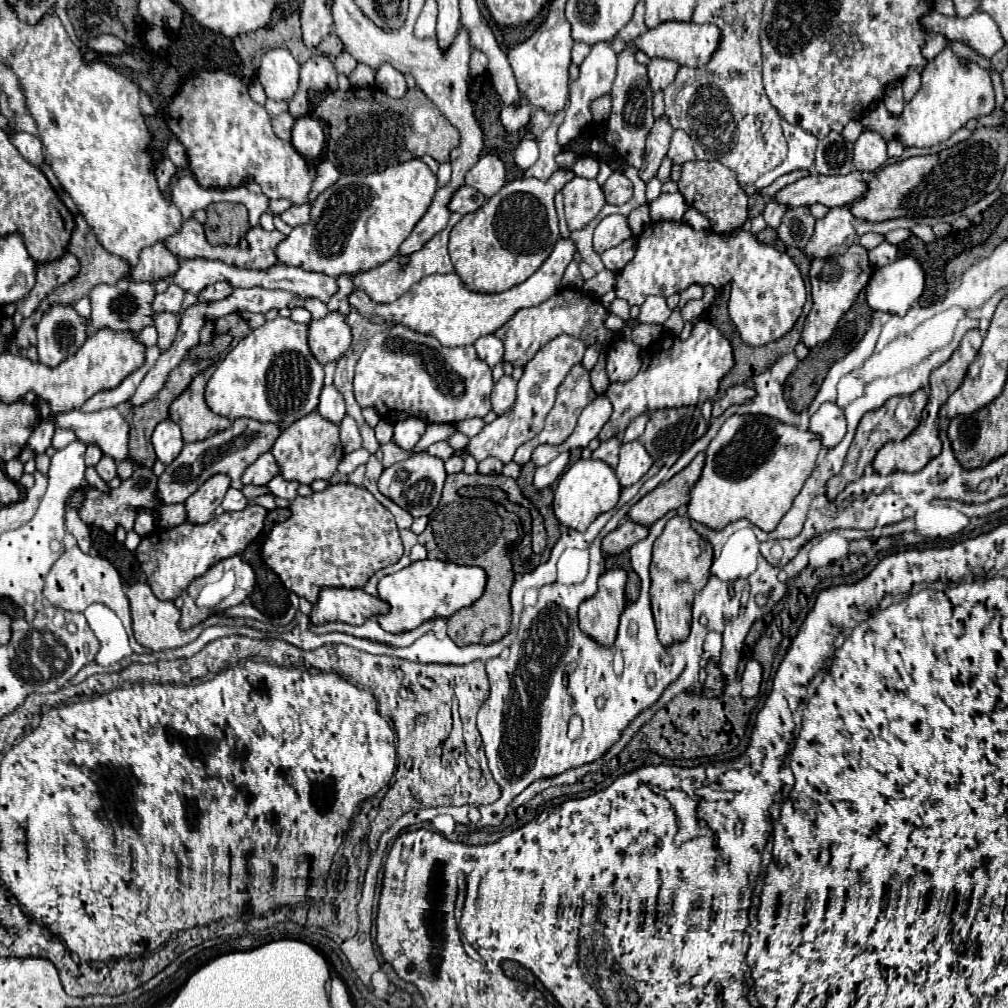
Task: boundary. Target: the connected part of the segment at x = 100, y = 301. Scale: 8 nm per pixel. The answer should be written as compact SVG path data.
M129 274L123 276L113 286L95 286L89 294L91 300L91 328L111 328L115 332L131 332L137 336L145 326L153 326L153 296L155 284L153 282L135 282Z

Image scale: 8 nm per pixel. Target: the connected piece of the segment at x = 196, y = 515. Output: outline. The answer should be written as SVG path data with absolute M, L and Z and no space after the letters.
M225 474L211 476L193 496L185 500L187 520L197 524L209 522L215 516L215 508L223 502L223 496L229 490L229 484L231 480Z

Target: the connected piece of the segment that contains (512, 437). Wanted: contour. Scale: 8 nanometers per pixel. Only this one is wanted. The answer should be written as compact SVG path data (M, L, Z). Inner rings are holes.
M561 334L557 338L553 338L551 342L547 342L535 356L533 360L529 360L525 364L525 372L517 384L517 400L515 400L515 408L511 408L507 414L499 416L495 422L487 424L477 436L471 438L471 442L467 444L467 450L469 454L481 462L489 456L493 458L499 458L503 464L511 462L513 460L513 454L515 450L529 442L535 434L541 432L543 428L543 422L549 414L549 410L553 408L553 402L555 402L555 392L557 392L557 386L563 382L563 378L569 374L569 370L579 364L583 360L583 354L585 354L585 344L583 340L575 338L575 336L567 336L567 334Z

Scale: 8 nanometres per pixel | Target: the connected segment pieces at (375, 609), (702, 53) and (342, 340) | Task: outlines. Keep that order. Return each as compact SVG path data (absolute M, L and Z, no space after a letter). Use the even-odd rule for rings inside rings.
M321 588L319 600L311 610L311 624L325 622L347 622L347 624L363 624L365 620L389 612L389 606L365 594L361 588Z
M663 22L653 30L647 30L645 34L637 36L633 40L633 46L641 52L645 52L649 58L665 58L675 60L677 64L699 68L705 66L711 54L717 50L719 44L719 28L713 24L693 24L693 22Z
M329 312L325 318L309 322L309 348L319 364L339 360L349 346L351 332L339 312Z

